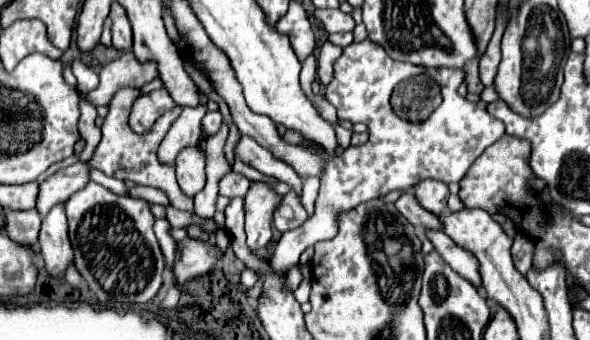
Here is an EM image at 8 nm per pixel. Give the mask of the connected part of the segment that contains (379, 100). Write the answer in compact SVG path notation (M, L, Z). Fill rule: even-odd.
M363 40L359 44L353 42L343 50L341 58L335 62L335 78L325 88L325 96L337 108L339 118L367 124L369 142L357 150L345 150L339 158L331 158L327 162L325 174L321 176L315 212L303 226L281 236L271 256L275 270L287 272L299 262L299 256L307 246L333 238L339 230L339 214L353 210L361 202L383 198L391 190L409 190L425 178L449 184L459 182L467 174L483 150L495 144L505 130L503 122L487 114L487 104L483 100L469 102L459 96L457 88L463 78L463 72L451 68L421 68L407 62L395 62L371 40ZM419 74L427 74L439 84L443 102L421 122L403 120L393 112L391 94L399 82Z

